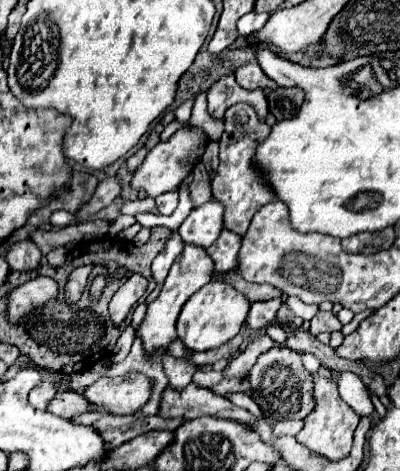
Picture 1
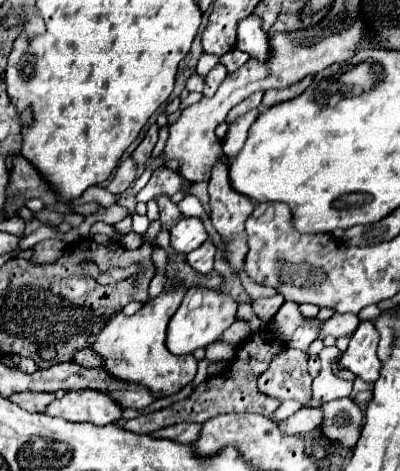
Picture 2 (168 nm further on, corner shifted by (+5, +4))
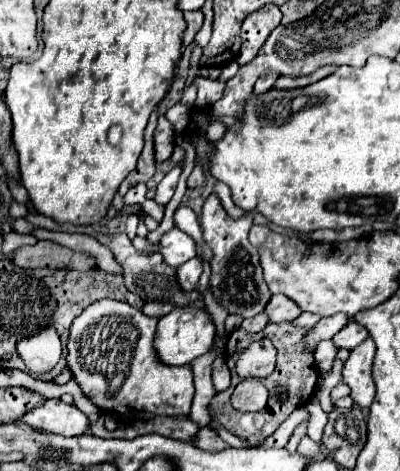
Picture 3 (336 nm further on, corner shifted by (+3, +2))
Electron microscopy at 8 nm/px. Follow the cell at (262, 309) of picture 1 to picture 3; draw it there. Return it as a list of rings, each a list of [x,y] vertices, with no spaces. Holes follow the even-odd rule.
[[[283,294],[273,296],[269,300],[269,306],[265,308],[265,314],[271,322],[293,322],[297,316],[301,316],[301,312],[303,310]]]

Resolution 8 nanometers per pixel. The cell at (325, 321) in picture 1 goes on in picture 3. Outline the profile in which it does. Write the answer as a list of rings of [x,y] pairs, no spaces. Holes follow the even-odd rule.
[[[353,320],[345,326],[345,330],[341,330],[333,342],[339,346],[339,348],[347,348],[347,350],[353,350],[355,346],[359,346],[361,340],[365,340],[369,334],[367,330],[361,330],[361,326],[357,326]]]

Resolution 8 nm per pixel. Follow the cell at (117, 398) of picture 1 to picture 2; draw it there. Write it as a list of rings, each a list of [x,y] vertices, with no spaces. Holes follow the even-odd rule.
[[[91,388],[83,392],[67,392],[63,398],[51,402],[45,414],[59,416],[69,422],[91,422],[91,424],[109,424],[117,422],[123,416],[123,408],[111,400],[111,396],[103,396],[103,392],[91,392]]]

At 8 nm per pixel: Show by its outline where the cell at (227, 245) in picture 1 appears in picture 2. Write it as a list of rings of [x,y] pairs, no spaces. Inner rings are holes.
[[[207,240],[205,244],[201,244],[197,250],[187,254],[187,262],[201,274],[207,274],[213,270],[213,262],[215,262],[215,254],[217,254],[217,246]]]

